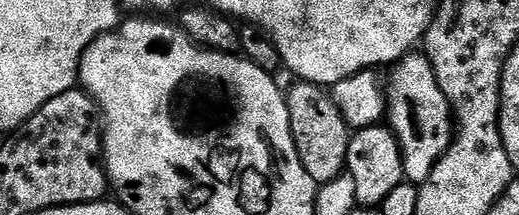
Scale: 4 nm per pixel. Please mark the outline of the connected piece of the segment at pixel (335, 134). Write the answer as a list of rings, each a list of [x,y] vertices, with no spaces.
[[[304,82],[294,85],[293,89],[288,89],[285,98],[291,114],[291,134],[295,138],[303,170],[307,170],[307,174],[311,174],[311,178],[320,186],[339,178],[346,171],[345,159],[351,129],[339,114],[332,95],[322,85]]]

